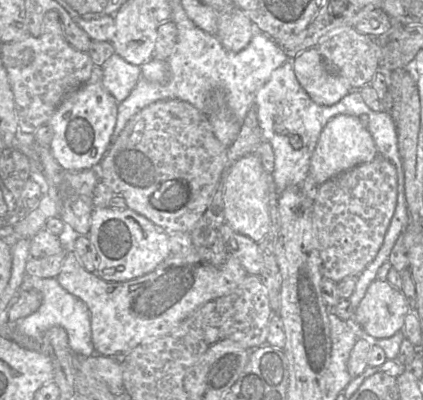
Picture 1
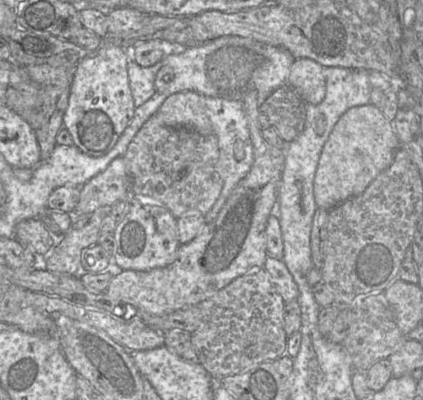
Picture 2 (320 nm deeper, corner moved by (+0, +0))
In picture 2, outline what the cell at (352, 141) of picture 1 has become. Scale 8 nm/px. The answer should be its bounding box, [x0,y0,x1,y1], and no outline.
[313,103,399,210]

